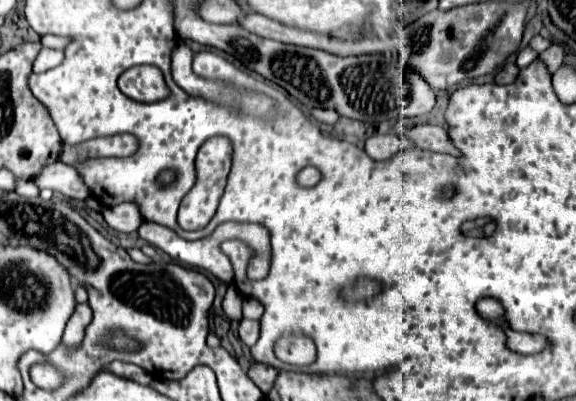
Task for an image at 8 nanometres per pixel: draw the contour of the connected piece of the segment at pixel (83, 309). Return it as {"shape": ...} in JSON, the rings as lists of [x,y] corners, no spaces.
{"shape":[[[78,304],[76,312],[72,314],[72,318],[66,324],[64,336],[62,336],[62,344],[66,344],[66,348],[80,348],[82,340],[84,340],[84,330],[92,320],[92,312],[88,304]]]}

